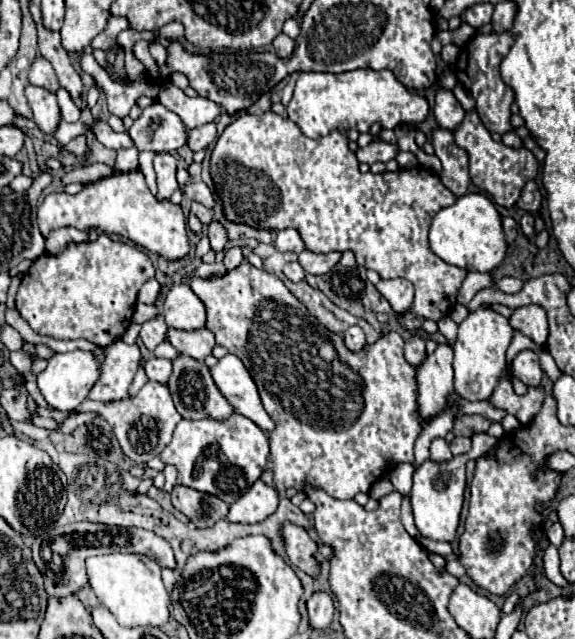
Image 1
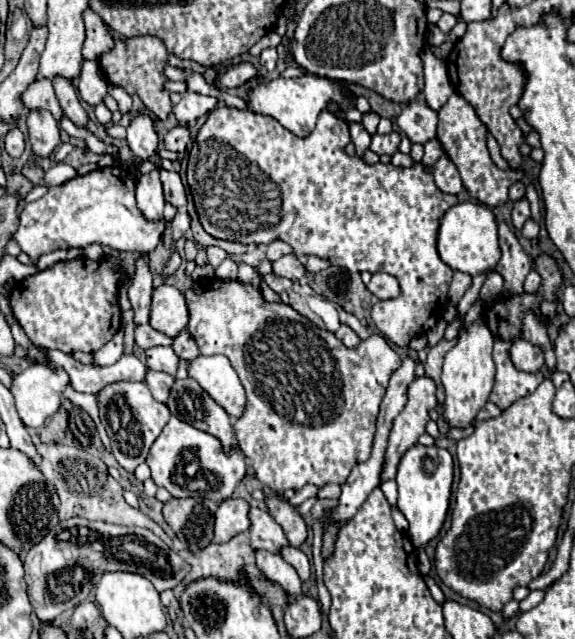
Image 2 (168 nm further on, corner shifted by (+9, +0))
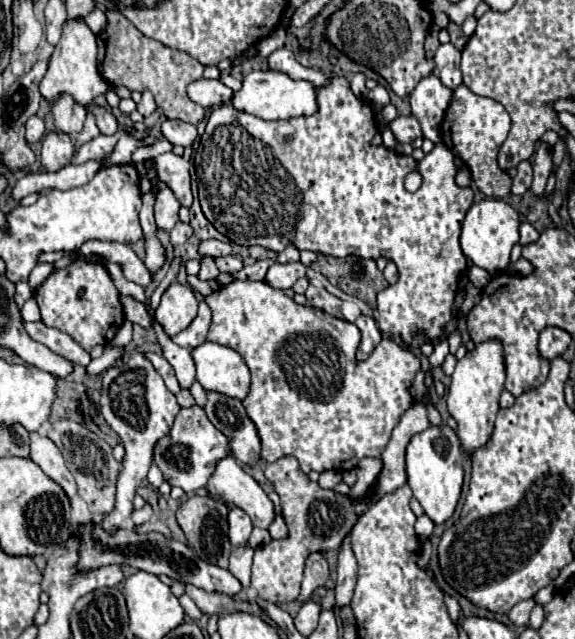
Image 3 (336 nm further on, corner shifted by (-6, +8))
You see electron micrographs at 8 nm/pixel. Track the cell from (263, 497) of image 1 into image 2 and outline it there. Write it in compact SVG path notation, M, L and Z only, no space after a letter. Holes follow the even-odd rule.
M224 500L216 510L216 526L214 526L214 542L228 542L228 538L246 532L250 528L248 520L248 504L244 500Z

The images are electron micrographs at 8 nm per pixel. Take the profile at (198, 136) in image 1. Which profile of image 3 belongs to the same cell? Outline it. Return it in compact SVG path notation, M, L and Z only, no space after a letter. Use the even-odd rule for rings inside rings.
M165 120L161 124L161 132L171 144L179 144L179 146L191 146L197 138L197 128L181 120Z

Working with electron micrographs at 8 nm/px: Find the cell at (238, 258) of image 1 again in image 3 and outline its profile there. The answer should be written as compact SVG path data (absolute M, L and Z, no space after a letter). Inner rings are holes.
M203 240L199 244L201 256L213 256L213 258L217 258L217 256L231 254L231 250L233 250L231 244L229 242L221 242L221 240Z

